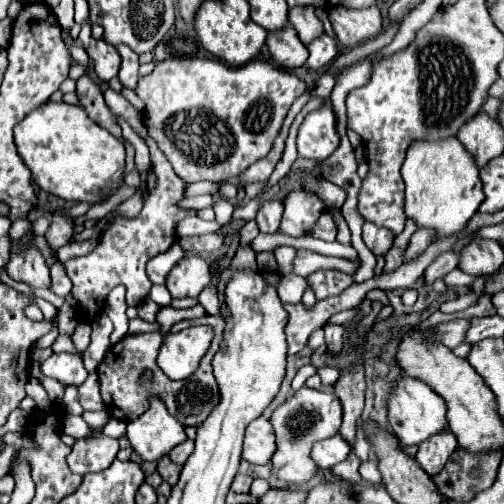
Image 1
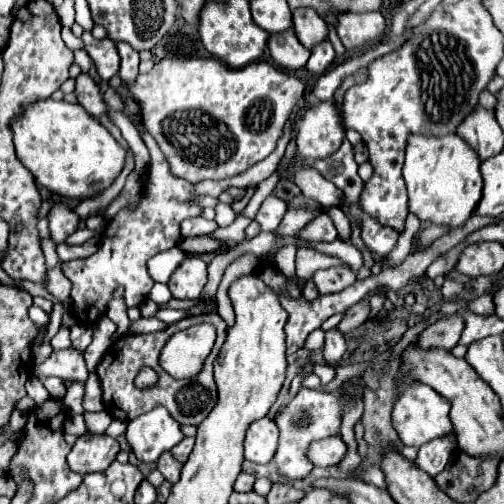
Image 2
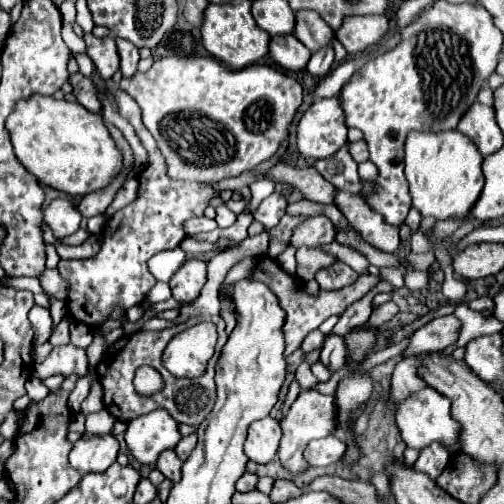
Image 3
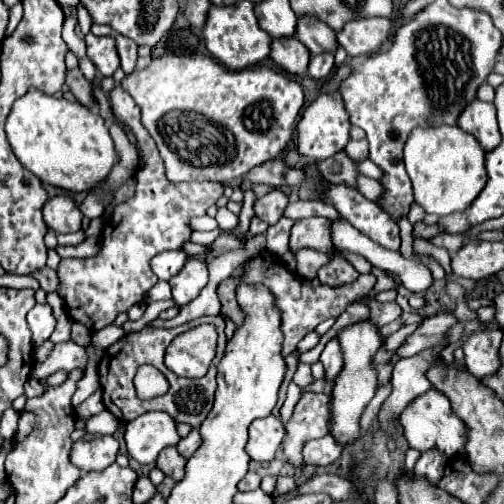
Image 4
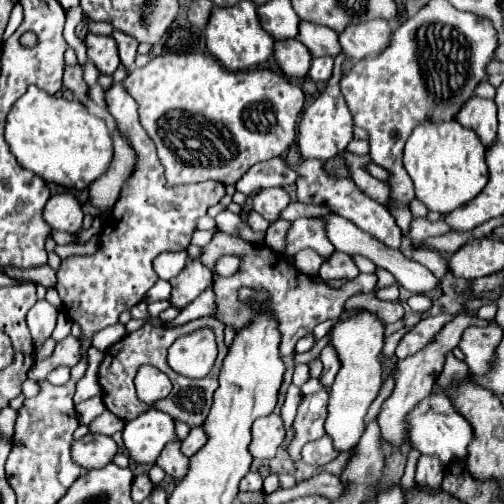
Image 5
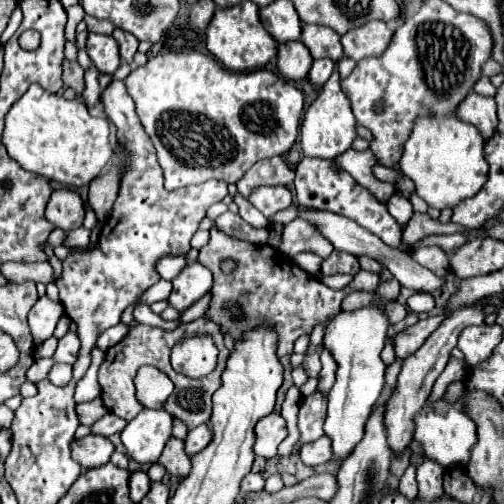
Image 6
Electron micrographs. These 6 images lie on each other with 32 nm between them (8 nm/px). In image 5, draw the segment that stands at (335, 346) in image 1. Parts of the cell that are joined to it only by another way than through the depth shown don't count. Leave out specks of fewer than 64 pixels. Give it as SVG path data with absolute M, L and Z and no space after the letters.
M326 346L326 348L322 350L320 362L324 364L320 382L322 382L322 386L324 386L326 390L330 390L332 382L334 382L334 376L336 376L336 372L338 372L338 368L340 368L340 360L338 360L338 356L336 356L336 352L334 352L332 346Z

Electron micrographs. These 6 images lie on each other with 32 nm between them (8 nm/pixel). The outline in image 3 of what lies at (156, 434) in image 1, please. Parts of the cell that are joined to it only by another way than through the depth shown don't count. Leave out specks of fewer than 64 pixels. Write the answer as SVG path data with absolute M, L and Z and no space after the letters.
M154 410L128 422L126 444L140 464L154 464L162 450L180 442L178 422L166 410Z

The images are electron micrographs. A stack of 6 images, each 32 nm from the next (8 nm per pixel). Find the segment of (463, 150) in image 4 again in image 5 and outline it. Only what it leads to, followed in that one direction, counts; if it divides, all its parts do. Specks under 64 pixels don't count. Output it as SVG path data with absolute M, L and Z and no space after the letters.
M424 120L424 124L418 124L404 148L404 170L416 186L416 198L422 200L428 210L436 210L440 214L456 210L472 200L488 182L484 152L486 148L478 134L470 128L464 128L458 120Z

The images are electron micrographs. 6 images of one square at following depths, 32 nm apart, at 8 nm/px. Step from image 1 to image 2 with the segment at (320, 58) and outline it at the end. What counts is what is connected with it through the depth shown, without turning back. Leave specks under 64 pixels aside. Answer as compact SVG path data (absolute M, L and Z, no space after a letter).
M326 40L324 44L318 44L314 50L312 50L312 56L306 64L306 68L312 72L312 74L324 74L326 70L330 70L332 62L334 62L336 54L334 54L334 48L330 44L330 40Z

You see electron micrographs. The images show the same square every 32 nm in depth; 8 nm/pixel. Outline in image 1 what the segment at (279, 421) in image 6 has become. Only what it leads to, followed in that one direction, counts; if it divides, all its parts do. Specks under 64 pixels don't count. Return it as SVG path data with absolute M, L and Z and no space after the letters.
M256 418L252 424L248 424L242 458L252 464L268 464L274 450L276 450L276 434L272 432L270 420Z

